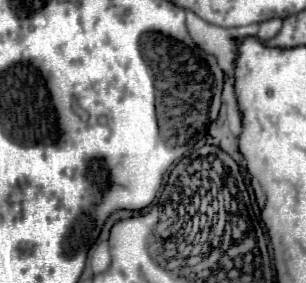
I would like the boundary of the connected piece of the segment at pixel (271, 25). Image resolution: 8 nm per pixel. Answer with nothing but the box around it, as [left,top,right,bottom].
[254,18,282,42]

